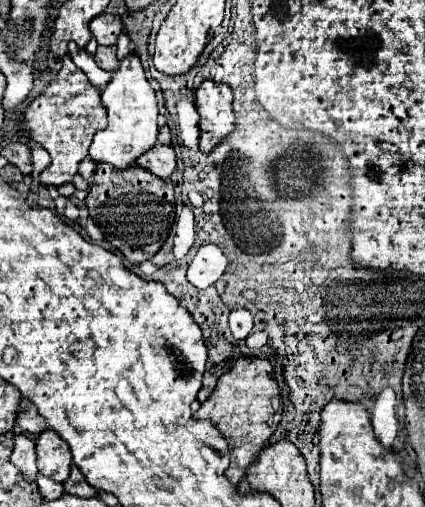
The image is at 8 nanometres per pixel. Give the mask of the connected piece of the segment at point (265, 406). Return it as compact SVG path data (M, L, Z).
M238 358L224 376L220 376L218 386L208 396L208 400L198 408L194 420L210 420L222 436L228 440L230 448L230 470L226 472L232 486L236 486L248 472L248 466L258 460L260 450L274 434L278 420L272 420L278 414L272 406L272 400L280 394L278 384L272 376L272 364L262 358Z

